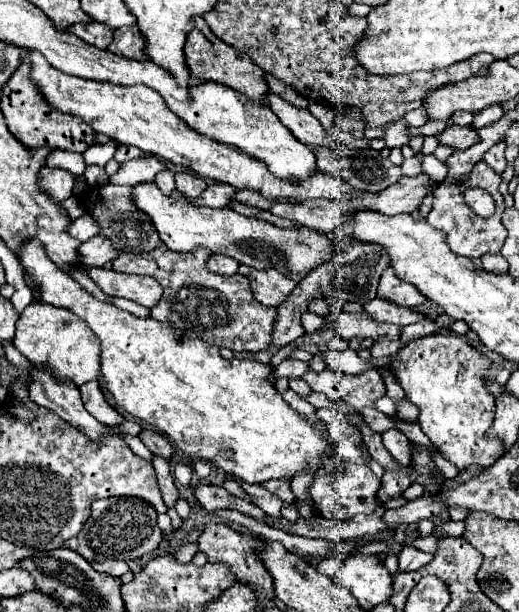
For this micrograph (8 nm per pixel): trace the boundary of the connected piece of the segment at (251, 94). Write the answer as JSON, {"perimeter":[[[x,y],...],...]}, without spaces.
{"perimeter":[[[198,21],[198,25],[188,33],[186,45],[184,45],[184,57],[190,69],[190,85],[198,85],[202,81],[222,83],[226,87],[232,87],[244,93],[250,101],[256,101],[256,103],[264,103],[264,97],[270,91],[264,79],[264,71],[244,51],[238,51],[218,37],[214,37],[208,31],[208,25],[204,21]]]}

